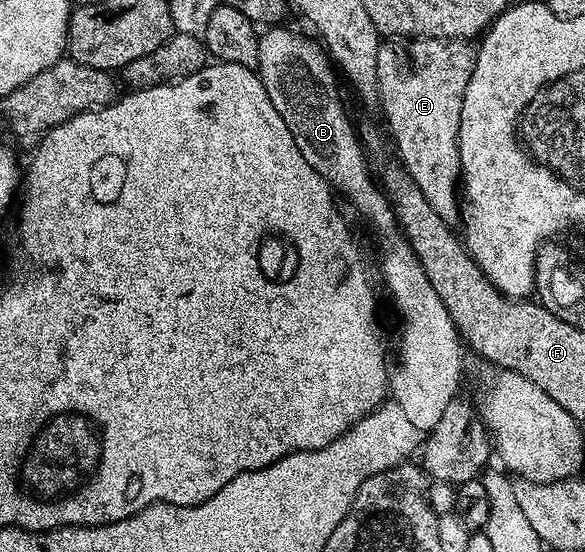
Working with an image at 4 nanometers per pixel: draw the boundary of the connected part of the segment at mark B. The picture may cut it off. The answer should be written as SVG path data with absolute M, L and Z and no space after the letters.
M281 24L260 35L259 60L255 67L261 75L261 82L267 88L267 96L271 96L271 104L283 116L283 124L291 128L291 136L295 136L295 144L303 152L303 160L311 164L321 176L329 181L329 185L342 199L346 198L367 221L373 222L373 226L385 237L385 251L381 254L381 278L389 292L390 298L396 310L402 315L401 346L399 348L400 363L397 372L390 377L390 391L392 399L403 408L407 420L416 426L417 430L428 432L442 419L451 400L458 395L461 384L461 370L463 368L463 354L461 346L463 342L457 331L457 326L451 320L446 305L439 298L438 292L432 287L427 278L427 272L423 270L423 264L417 259L417 253L413 251L409 243L405 241L400 229L398 229L397 215L393 213L393 206L385 197L378 179L371 173L371 162L361 145L358 127L353 126L349 119L349 110L341 99L341 90L337 87L338 71L331 61L328 53L323 49L320 41L312 42L293 30L284 30Z

